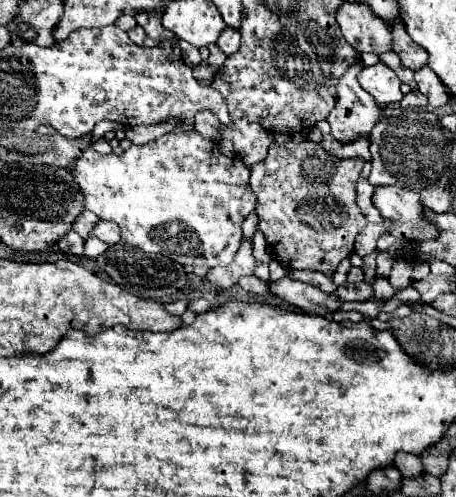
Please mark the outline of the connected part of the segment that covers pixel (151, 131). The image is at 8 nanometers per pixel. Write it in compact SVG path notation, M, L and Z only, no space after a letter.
M157 123L155 127L127 127L125 135L133 145L143 145L149 141L155 141L157 137L169 133L171 127L167 127L167 123Z

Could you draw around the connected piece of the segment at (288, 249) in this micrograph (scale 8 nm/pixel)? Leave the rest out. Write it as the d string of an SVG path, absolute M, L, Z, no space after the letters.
M271 143L267 159L251 165L251 189L257 195L257 217L259 229L271 245L273 257L291 267L319 271L323 275L333 275L343 257L353 253L353 243L359 231L367 225L365 215L355 203L357 179L363 169L363 159L337 159L329 155L319 143Z

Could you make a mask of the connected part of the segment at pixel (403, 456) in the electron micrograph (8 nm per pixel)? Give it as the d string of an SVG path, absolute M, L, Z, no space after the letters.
M397 453L395 457L395 467L399 469L399 473L405 477L405 479L411 479L411 475L423 475L423 463L417 455L411 455L411 453Z

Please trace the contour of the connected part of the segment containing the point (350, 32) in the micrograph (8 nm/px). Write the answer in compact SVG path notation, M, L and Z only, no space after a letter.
M345 1L337 9L337 23L343 37L359 53L387 53L393 47L393 35L383 19L377 19L367 5Z

